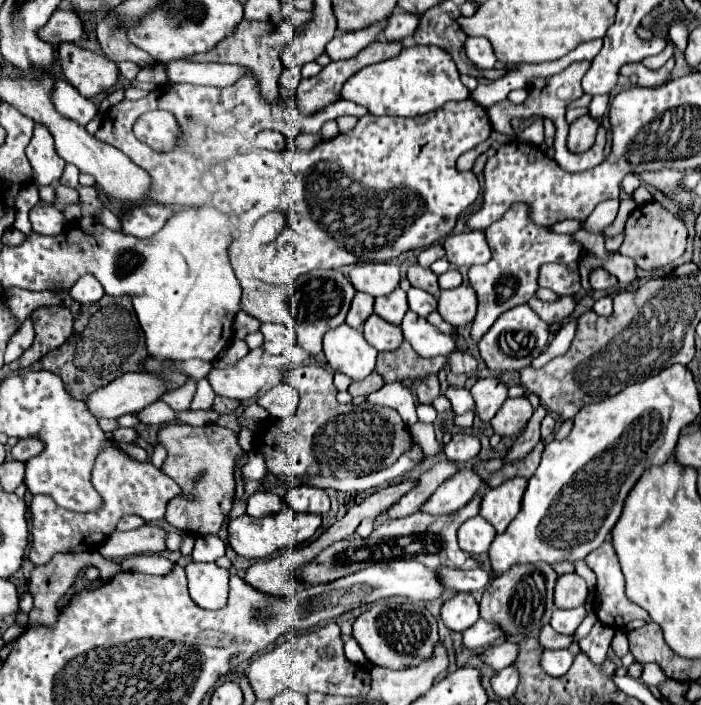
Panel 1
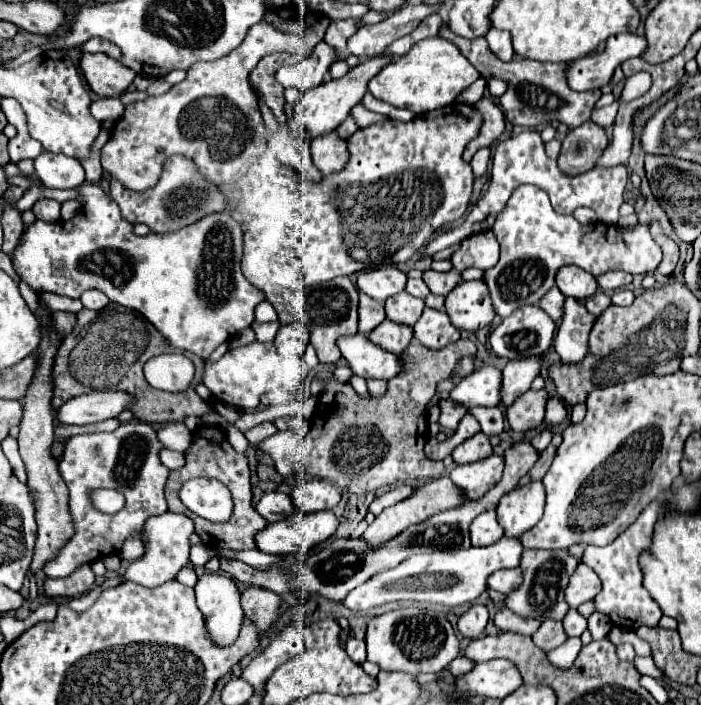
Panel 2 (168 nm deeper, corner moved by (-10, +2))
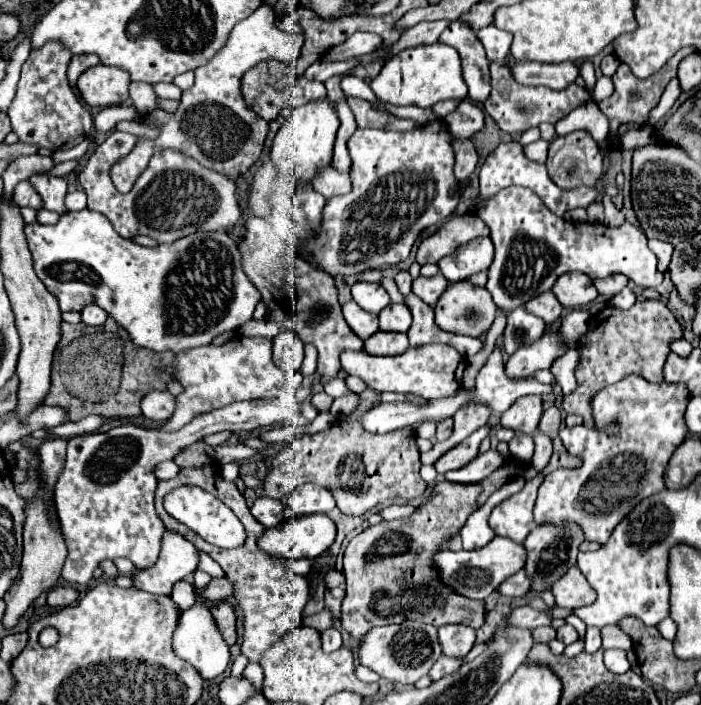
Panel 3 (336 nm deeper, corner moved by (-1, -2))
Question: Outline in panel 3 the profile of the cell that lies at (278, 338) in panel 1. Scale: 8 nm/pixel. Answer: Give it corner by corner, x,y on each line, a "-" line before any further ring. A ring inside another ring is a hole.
281,330
273,338
273,362
281,370
299,370
303,362
303,342
293,330

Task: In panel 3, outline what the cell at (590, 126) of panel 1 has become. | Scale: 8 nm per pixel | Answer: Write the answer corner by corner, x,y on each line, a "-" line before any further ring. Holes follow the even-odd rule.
577,130
577,132
563,136
563,138
555,138
551,142
549,158
547,158
547,170
549,170
551,180
563,190
571,190
571,188
577,188
583,184
593,186
603,176
603,152
601,152
599,144
591,138
589,132

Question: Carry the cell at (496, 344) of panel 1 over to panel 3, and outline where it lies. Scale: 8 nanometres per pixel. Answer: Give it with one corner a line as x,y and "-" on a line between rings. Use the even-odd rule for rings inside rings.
517,308
513,312
507,314
507,326
505,332
501,334
501,344
503,344
503,352
507,352
509,356
527,344
533,344
533,340
541,338
545,334
547,326
541,318
529,314
525,308

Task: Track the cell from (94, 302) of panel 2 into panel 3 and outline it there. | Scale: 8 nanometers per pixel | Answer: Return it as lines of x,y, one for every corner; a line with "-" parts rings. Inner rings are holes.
97,304
83,306
83,310
81,310
81,320
87,326
101,326
105,322
105,318
107,318
105,310
101,310
101,306
97,306

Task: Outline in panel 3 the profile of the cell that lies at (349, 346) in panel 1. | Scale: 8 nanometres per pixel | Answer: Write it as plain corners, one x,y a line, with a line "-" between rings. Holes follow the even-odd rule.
427,344
419,348
407,348
407,352
399,356
371,356
365,354
365,350
361,352
343,350
341,368
349,376
361,378
369,388
381,392
405,392
405,394
423,396
425,400
433,400
433,398
449,396
461,386
465,358
447,344

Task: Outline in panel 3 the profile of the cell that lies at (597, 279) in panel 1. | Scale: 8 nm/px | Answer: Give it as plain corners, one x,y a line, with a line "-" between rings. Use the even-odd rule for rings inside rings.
615,274
615,276
603,278
603,280
595,280
597,292
605,294
605,296
613,296
613,294
621,292
625,286
627,286
627,278
623,274

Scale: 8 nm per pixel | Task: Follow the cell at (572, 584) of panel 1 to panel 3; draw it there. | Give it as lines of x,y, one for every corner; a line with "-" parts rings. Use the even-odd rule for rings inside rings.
577,566
569,568
567,574
559,578
551,590
555,596
555,604
559,608
575,610
579,606
587,606
595,602
595,590
589,586
589,582
585,580
585,576

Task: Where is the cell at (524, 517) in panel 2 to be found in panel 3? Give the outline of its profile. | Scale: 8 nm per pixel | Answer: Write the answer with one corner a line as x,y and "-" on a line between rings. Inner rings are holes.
541,478
529,480
521,492
497,504
489,516
489,526
497,536
511,538
513,542
523,542
533,528
533,504

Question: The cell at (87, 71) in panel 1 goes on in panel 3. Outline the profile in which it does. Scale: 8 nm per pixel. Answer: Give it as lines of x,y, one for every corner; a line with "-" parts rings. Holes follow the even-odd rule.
97,64
79,76
77,88
89,106
105,108
129,98
129,82
131,80
125,70

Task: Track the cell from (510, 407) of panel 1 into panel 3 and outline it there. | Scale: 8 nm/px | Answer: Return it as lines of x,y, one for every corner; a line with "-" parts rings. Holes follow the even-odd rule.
521,396
517,398
517,402
513,402
509,410
503,412
501,426
523,434
533,434
537,430
541,414
543,414
541,396

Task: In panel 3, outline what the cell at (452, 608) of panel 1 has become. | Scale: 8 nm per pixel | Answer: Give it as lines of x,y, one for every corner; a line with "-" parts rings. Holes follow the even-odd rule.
441,626
439,628
439,642
443,648
443,654
447,656
467,656
467,652
475,644
475,630
471,626

